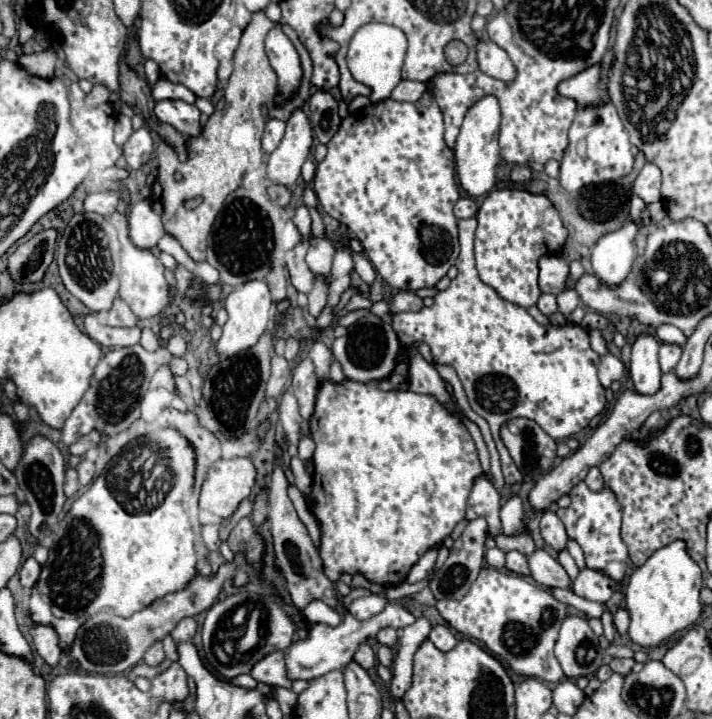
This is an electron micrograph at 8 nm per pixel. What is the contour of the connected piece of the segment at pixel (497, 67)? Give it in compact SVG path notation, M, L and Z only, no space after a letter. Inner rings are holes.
M477 41L477 63L483 73L501 81L511 81L517 73L509 55L493 41Z

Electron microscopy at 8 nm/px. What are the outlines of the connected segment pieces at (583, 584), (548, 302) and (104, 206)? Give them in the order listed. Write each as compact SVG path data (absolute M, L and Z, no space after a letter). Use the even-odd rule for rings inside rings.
M585 569L579 573L579 577L573 581L571 591L583 599L589 601L599 601L605 603L609 601L609 597L613 595L613 581L609 577L605 577L599 571L593 569Z
M541 295L539 301L537 301L537 307L539 307L539 311L543 315L547 315L547 317L553 315L557 311L557 299L555 299L555 295Z
M103 191L103 193L93 193L85 199L85 211L93 211L99 213L103 217L111 217L117 209L119 203L119 195L115 191Z

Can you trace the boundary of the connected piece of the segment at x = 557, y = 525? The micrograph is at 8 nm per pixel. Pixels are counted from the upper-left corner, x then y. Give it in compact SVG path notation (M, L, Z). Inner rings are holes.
M543 511L543 517L541 517L541 535L545 539L545 543L555 551L555 553L561 553L565 547L567 547L567 533L565 533L565 527L563 523L559 521L559 517L553 513L553 511Z

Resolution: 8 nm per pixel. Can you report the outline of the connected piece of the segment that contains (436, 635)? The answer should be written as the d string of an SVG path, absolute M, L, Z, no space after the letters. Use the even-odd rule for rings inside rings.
M435 625L429 633L429 641L433 641L435 647L441 651L451 651L457 645L457 637L447 625Z

